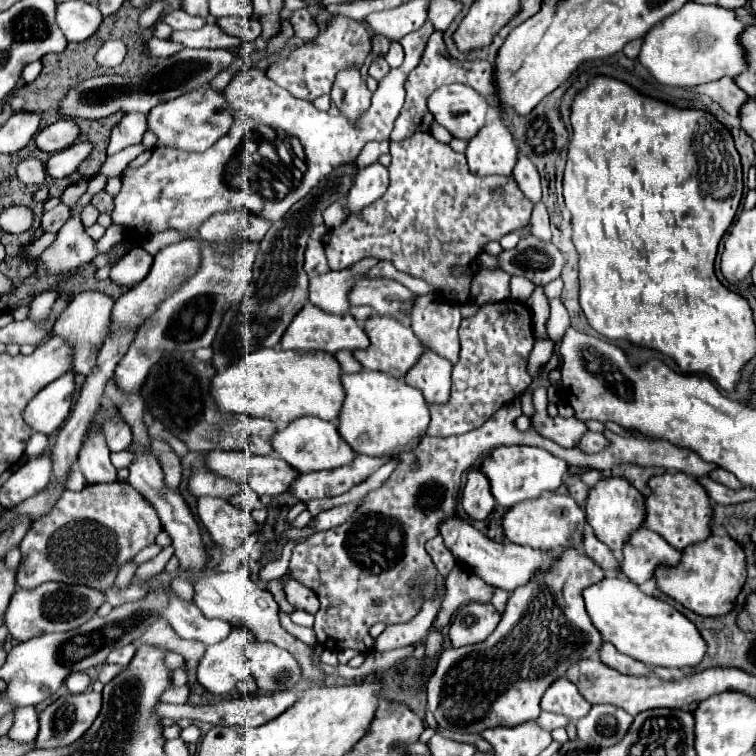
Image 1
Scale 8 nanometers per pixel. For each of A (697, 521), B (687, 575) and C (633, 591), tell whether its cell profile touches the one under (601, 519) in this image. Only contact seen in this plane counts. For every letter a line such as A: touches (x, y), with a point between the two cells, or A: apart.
A: touches (644, 510)
B: apart
C: apart

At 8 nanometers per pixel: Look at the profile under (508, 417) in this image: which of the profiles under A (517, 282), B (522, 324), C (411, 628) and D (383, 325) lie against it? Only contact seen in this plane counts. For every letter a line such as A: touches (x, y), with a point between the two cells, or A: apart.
A: apart
B: touches (472, 429)
C: touches (409, 620)
D: apart

